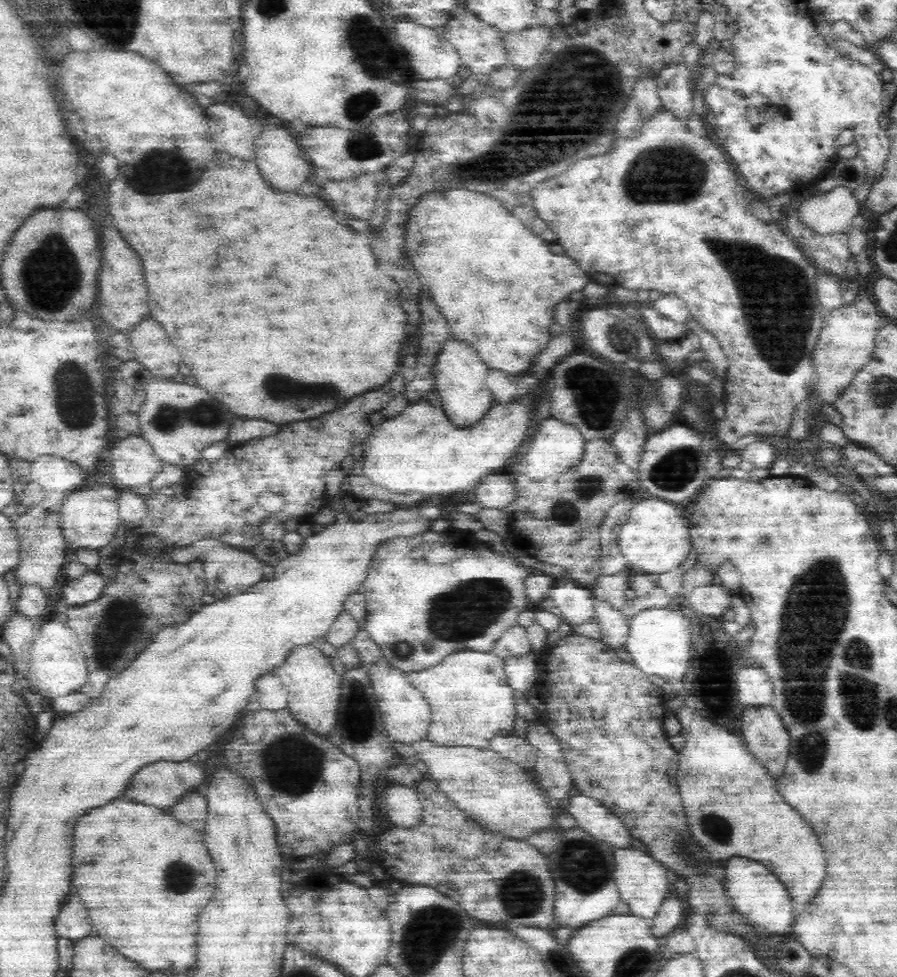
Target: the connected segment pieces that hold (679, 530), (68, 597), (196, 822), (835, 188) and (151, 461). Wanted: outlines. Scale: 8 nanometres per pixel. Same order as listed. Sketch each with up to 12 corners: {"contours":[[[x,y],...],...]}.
{"contours":[[[672,504],[630,509],[618,548],[631,572],[660,574],[692,547]],[[91,568],[62,586],[68,607],[101,597],[104,582]],[[189,789],[170,814],[196,830],[209,815],[207,796]],[[834,184],[795,211],[818,232],[844,232],[859,208],[854,188]],[[139,436],[110,451],[114,486],[150,484],[164,464]]]}

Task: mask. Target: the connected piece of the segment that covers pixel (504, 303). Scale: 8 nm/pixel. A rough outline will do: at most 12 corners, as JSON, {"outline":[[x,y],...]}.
{"outline":[[420,192],[404,244],[453,336],[518,373],[590,283],[486,192]]}

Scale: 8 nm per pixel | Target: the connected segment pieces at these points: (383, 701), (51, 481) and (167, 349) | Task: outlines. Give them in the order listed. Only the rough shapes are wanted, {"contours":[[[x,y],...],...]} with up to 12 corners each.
{"contours":[[[369,664],[386,732],[426,738],[432,710],[404,672]],[[58,456],[32,461],[30,479],[46,490],[84,485],[84,468]],[[154,320],[126,335],[154,378],[178,374],[180,352]]]}

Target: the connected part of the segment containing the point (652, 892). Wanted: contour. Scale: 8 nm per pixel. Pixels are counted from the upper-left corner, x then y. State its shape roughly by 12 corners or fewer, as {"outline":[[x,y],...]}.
{"outline":[[612,846],[612,874],[629,914],[652,920],[669,891],[664,867]]}

